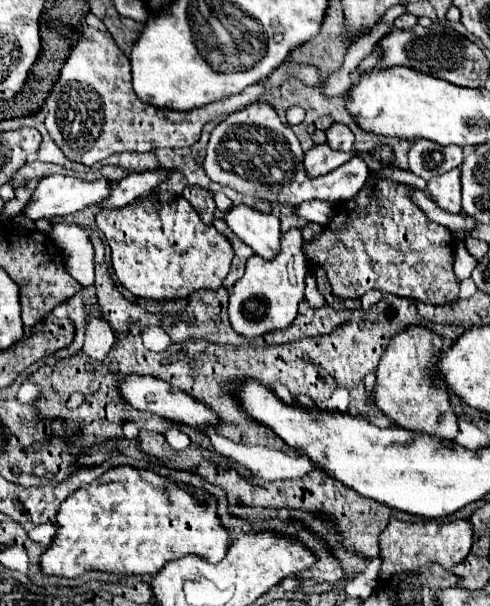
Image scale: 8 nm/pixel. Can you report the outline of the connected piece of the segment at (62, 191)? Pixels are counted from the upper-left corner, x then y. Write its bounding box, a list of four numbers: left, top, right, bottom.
[23,174,113,220]

